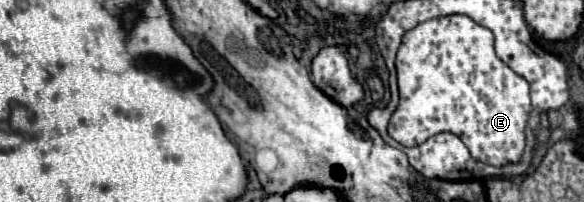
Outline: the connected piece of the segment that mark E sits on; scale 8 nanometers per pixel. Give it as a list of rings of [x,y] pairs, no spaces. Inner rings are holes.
[[[444,16],[412,28],[398,50],[396,58],[400,104],[388,124],[390,136],[402,146],[418,146],[438,132],[454,132],[462,138],[474,160],[490,166],[520,162],[526,146],[526,122],[530,116],[528,82],[512,72],[494,52],[494,34],[468,16]]]

